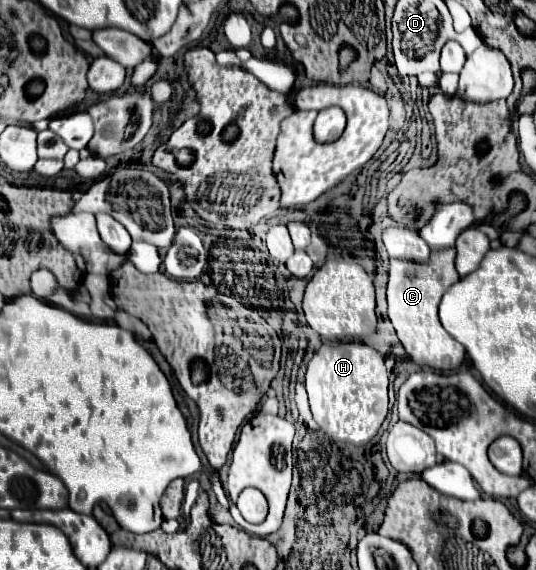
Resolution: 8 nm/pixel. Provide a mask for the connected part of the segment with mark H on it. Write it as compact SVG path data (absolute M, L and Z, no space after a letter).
M324 343L308 363L306 391L312 415L332 441L366 445L389 412L389 376L382 355L360 343Z

